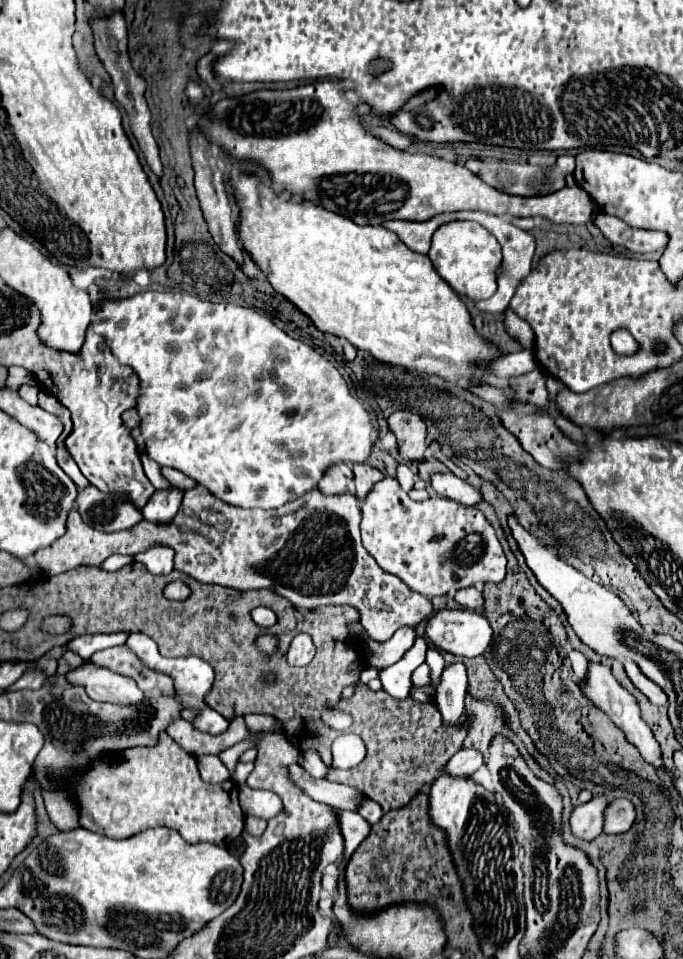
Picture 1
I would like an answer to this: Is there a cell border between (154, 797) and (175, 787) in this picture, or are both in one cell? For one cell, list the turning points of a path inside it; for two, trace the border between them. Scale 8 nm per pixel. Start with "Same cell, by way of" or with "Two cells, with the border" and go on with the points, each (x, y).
Same cell, by way of (162, 787)

